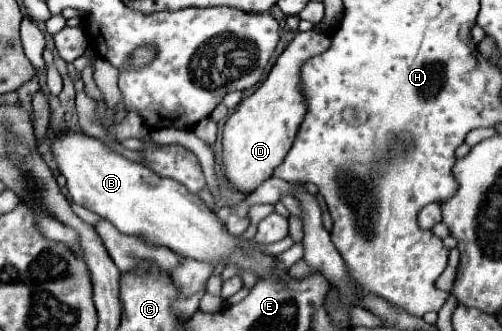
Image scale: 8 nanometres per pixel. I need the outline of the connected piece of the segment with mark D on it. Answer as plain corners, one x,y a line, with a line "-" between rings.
297,33
295,39
287,45
287,49
279,55
277,63
269,71
267,79
259,85
259,89
253,95
245,97
237,105
237,109
227,117
227,123
223,125
221,157
229,189
239,193
257,191
257,187
267,181
273,175
273,169
285,159
305,115
299,69
309,57
323,53
329,45
331,37
325,33

